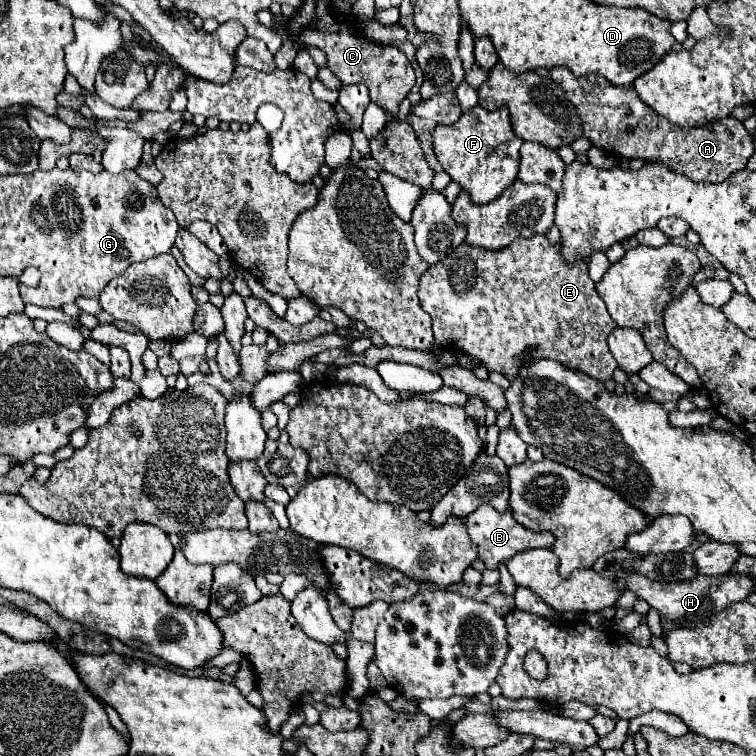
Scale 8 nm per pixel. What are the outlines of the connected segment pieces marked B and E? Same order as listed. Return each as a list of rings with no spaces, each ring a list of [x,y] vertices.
[[[479,506],[473,514],[469,514],[465,518],[467,522],[467,532],[471,534],[471,540],[479,546],[479,558],[485,562],[487,568],[497,568],[497,564],[501,560],[509,560],[519,552],[525,552],[529,548],[551,548],[555,538],[551,532],[533,532],[525,526],[519,526],[519,522],[515,522],[511,510],[505,510],[503,514],[497,512],[493,506]]]
[[[545,236],[517,238],[503,250],[485,250],[461,244],[443,262],[431,266],[419,280],[419,304],[433,320],[433,336],[445,350],[467,352],[479,358],[489,370],[505,374],[509,380],[517,376],[519,356],[527,348],[537,348],[531,360],[553,358],[569,368],[581,370],[601,382],[611,380],[617,368],[607,348],[607,336],[617,326],[609,316],[605,302],[595,290],[595,282],[587,274],[587,266],[569,266],[559,258],[559,246],[547,242]]]

